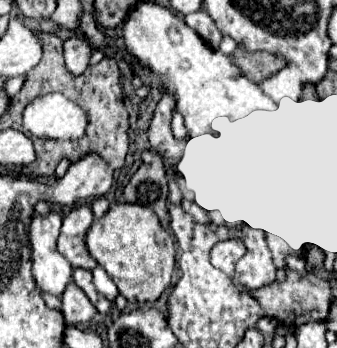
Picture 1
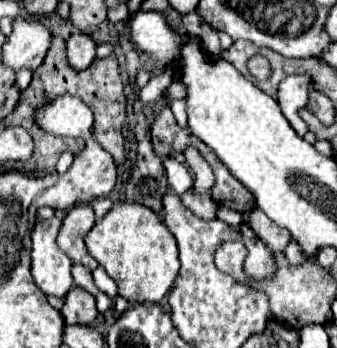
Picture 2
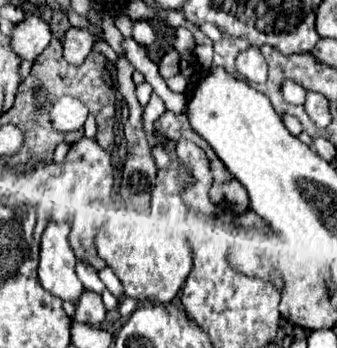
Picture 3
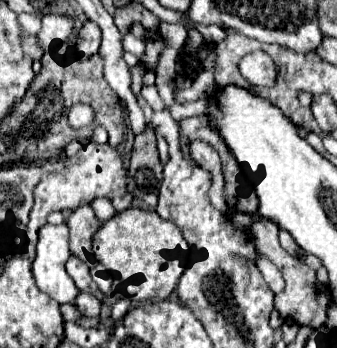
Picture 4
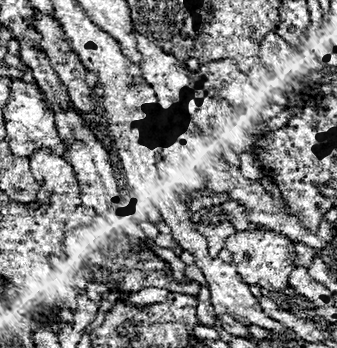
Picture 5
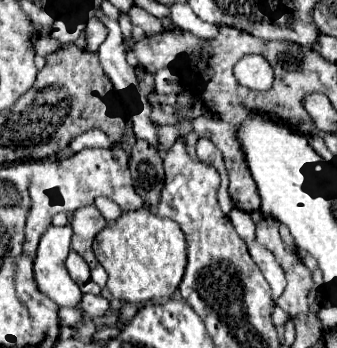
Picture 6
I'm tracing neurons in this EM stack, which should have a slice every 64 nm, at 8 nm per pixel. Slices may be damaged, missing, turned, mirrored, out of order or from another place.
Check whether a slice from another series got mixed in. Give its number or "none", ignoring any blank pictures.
5

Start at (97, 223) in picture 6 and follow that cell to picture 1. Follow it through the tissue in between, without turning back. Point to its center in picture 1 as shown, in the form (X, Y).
(71, 240)

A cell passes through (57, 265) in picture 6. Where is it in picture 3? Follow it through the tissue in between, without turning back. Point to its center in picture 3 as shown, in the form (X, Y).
(57, 273)

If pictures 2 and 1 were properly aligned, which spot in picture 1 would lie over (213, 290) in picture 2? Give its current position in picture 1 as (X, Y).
(213, 290)

